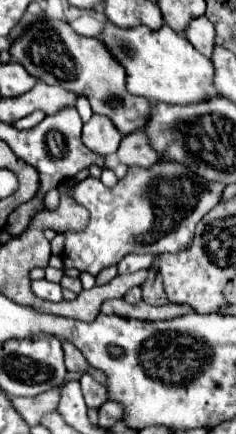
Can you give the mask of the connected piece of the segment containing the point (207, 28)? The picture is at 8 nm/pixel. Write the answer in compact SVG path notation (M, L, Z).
M201 16L197 20L193 20L189 24L189 28L185 30L185 38L207 58L211 58L213 48L215 48L215 28L213 24Z

